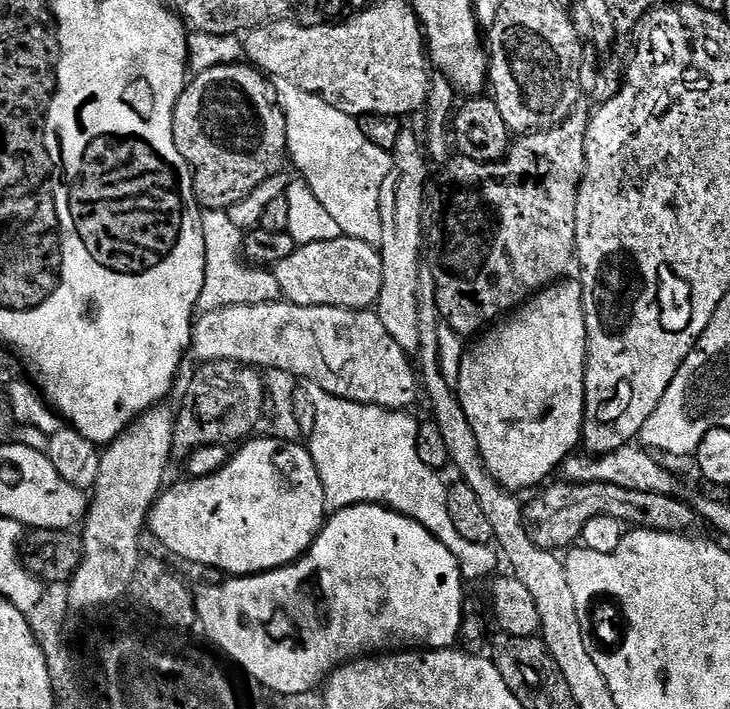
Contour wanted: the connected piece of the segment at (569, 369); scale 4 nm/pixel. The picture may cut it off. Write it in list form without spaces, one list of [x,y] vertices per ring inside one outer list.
[[[561,278],[555,284],[549,284],[531,300],[524,301],[515,314],[489,327],[462,358],[460,373],[454,382],[456,394],[462,402],[462,410],[466,410],[466,418],[470,418],[474,438],[478,438],[490,474],[509,492],[520,494],[523,488],[535,489],[543,485],[549,479],[547,476],[555,468],[557,471],[581,443],[584,367],[588,361],[583,289],[576,278]]]

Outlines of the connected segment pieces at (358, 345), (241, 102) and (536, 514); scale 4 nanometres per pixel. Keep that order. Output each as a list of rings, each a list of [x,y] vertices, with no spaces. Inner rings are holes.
[[[287,302],[264,303],[260,305],[238,305],[223,308],[222,310],[214,310],[213,312],[203,313],[192,325],[192,347],[191,355],[197,356],[197,361],[207,362],[210,360],[233,360],[239,364],[250,364],[261,370],[267,368],[277,368],[280,372],[285,372],[288,376],[297,376],[300,382],[309,380],[318,386],[322,386],[322,390],[326,390],[330,394],[334,394],[338,398],[346,398],[353,400],[359,404],[376,404],[379,408],[395,408],[397,410],[411,409],[411,404],[416,400],[416,388],[418,392],[418,372],[410,361],[409,353],[402,350],[402,346],[398,346],[398,342],[394,342],[394,338],[390,338],[390,334],[386,334],[386,326],[382,326],[379,316],[375,311],[365,310],[363,312],[355,312],[349,308],[331,308],[330,306],[298,306],[297,304],[289,304]]]
[[[237,62],[228,65],[214,66],[205,72],[197,72],[189,79],[184,86],[184,93],[176,99],[176,109],[174,110],[174,142],[178,146],[178,150],[182,154],[182,158],[186,158],[188,165],[192,167],[192,189],[196,192],[196,200],[204,210],[226,210],[230,206],[234,206],[238,202],[242,202],[242,198],[246,198],[246,194],[250,194],[250,190],[254,190],[258,186],[262,186],[262,182],[266,182],[266,178],[281,175],[283,164],[288,160],[288,135],[286,134],[286,118],[284,111],[280,105],[280,95],[276,93],[276,85],[265,73],[259,68],[248,62]]]
[[[610,482],[559,483],[549,483],[541,487],[535,493],[537,496],[524,504],[526,534],[530,534],[530,542],[534,542],[534,546],[547,552],[559,553],[560,548],[571,549],[583,537],[586,522],[599,516],[618,518],[618,522],[629,529],[645,528],[651,532],[684,534],[687,528],[698,524],[695,507],[689,503],[683,504],[676,496],[645,494],[643,490],[626,490],[623,486],[610,486]]]

